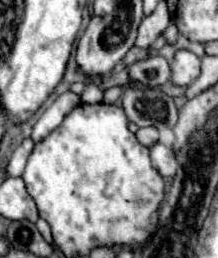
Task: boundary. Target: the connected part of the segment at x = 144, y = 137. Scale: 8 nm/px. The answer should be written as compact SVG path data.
M156 127L138 129L136 137L138 137L138 141L140 141L144 147L152 147L152 145L158 141L158 129L156 129Z

